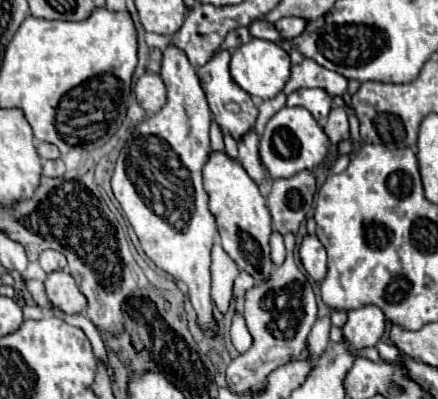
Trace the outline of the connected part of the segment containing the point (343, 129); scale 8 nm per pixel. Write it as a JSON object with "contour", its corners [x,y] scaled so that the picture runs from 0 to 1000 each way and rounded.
{"contour":[[[763,268],[753,278],[749,303],[740,313],[740,333],[744,333],[744,343],[753,348],[758,363],[772,363],[776,353],[799,343],[799,328],[795,328],[795,283],[790,283],[785,268]]]}

